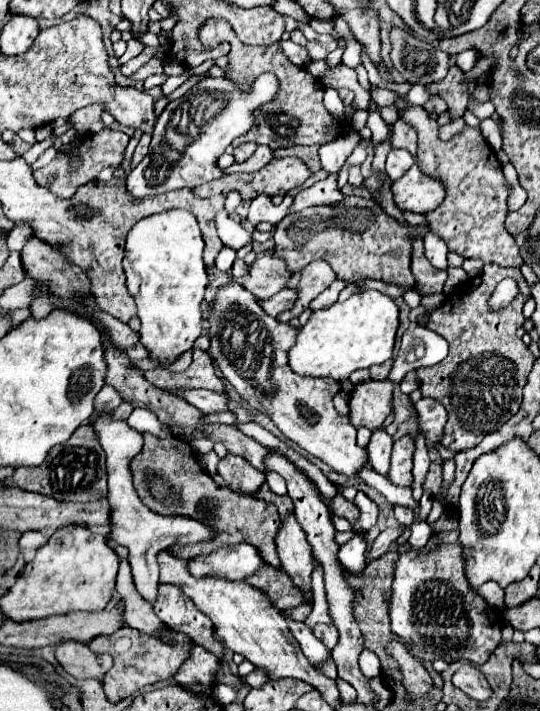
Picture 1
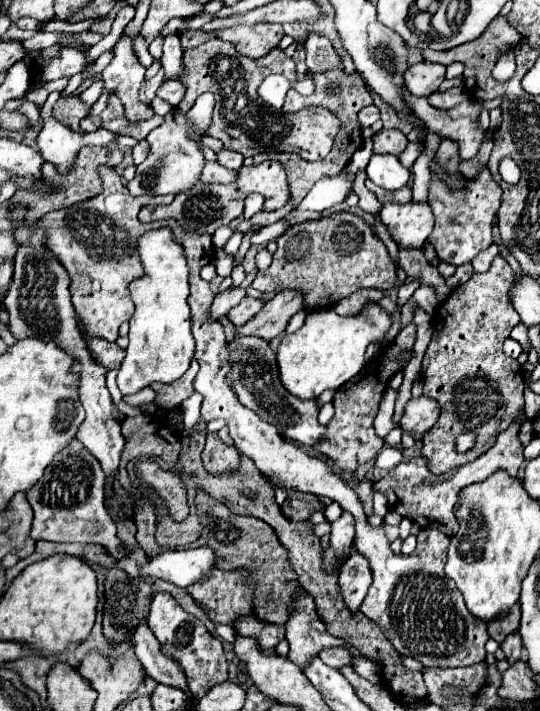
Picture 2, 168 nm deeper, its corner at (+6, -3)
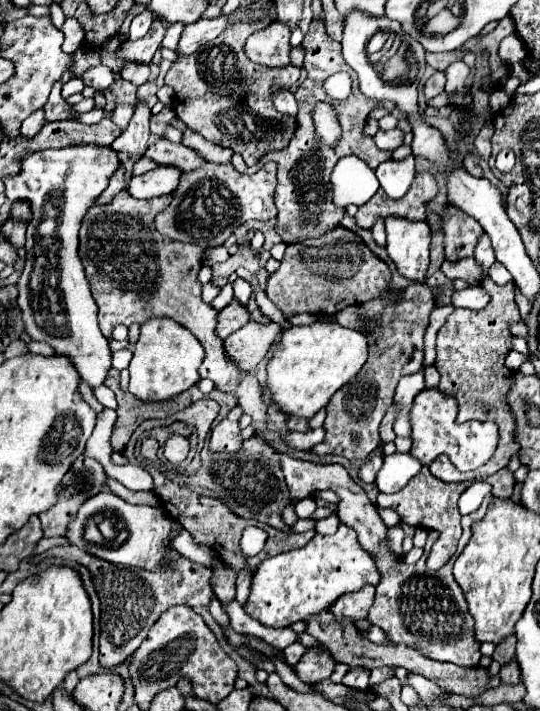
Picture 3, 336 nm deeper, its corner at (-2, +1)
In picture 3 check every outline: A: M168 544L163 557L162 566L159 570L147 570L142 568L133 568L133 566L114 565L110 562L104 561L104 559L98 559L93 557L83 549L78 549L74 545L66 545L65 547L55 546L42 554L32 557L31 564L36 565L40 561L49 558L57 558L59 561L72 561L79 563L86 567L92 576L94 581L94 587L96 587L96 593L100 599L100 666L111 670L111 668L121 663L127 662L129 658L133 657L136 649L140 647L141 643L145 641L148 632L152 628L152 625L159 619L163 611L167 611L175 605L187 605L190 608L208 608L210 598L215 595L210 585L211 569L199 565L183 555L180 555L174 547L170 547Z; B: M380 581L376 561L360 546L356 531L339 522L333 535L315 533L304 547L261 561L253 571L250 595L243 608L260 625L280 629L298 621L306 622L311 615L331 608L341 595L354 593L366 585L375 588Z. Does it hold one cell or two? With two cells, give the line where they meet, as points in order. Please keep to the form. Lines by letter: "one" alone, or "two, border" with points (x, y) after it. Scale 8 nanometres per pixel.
A: one
B: one

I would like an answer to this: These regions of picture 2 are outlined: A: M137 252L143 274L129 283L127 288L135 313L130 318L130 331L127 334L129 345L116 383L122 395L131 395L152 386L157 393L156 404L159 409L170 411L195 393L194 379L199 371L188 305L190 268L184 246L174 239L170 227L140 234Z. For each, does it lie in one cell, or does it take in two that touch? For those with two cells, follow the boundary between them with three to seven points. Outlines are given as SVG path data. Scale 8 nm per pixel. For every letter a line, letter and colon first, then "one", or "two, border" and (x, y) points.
A: two, border (195, 358), (181, 375), (172, 382), (161, 383), (155, 381), (150, 385)

